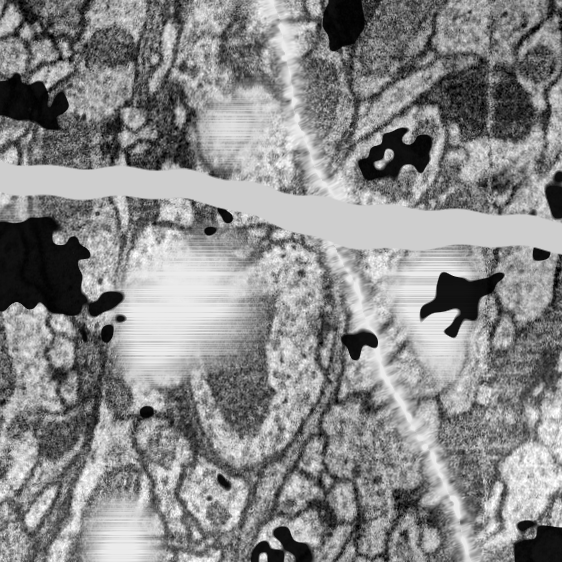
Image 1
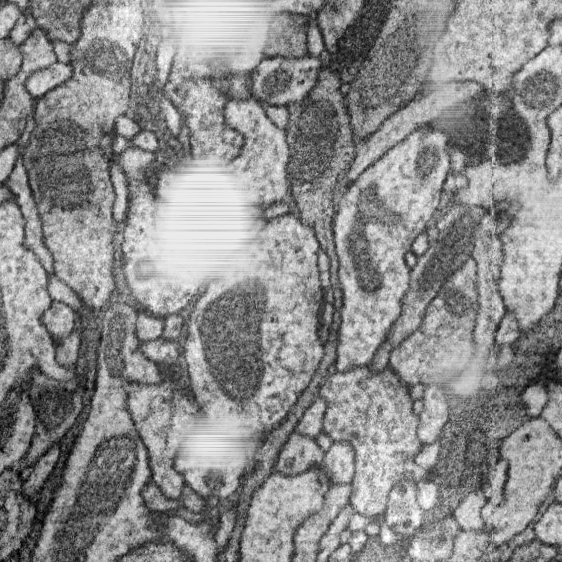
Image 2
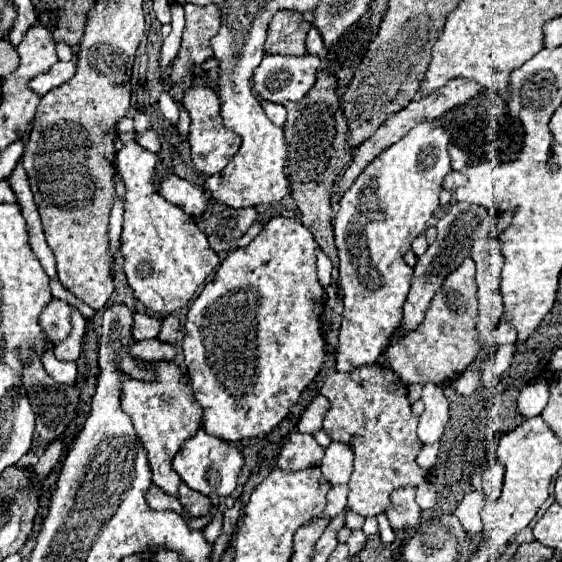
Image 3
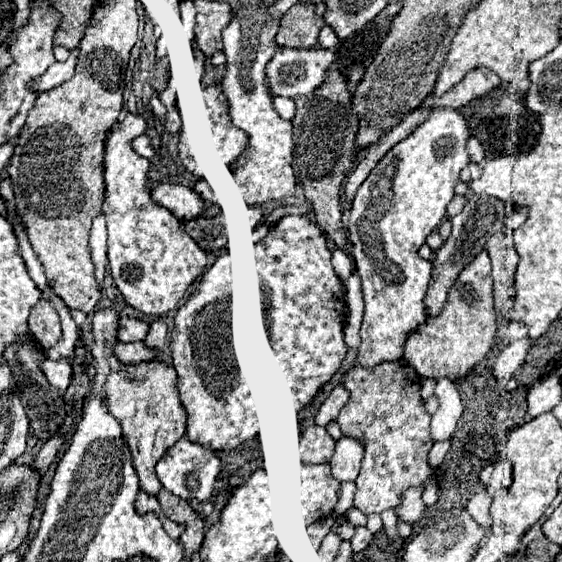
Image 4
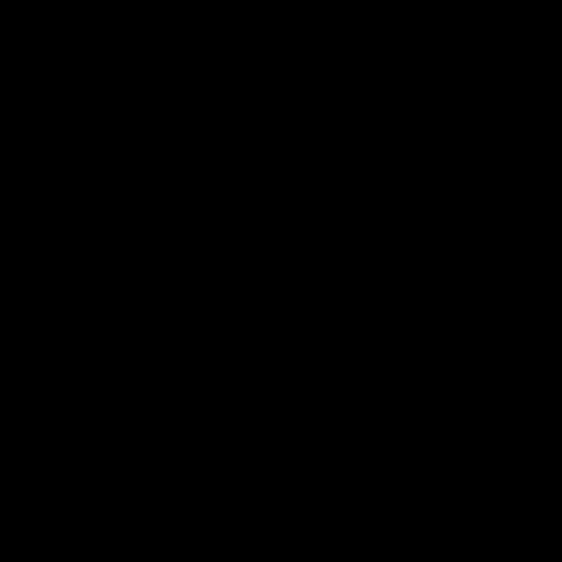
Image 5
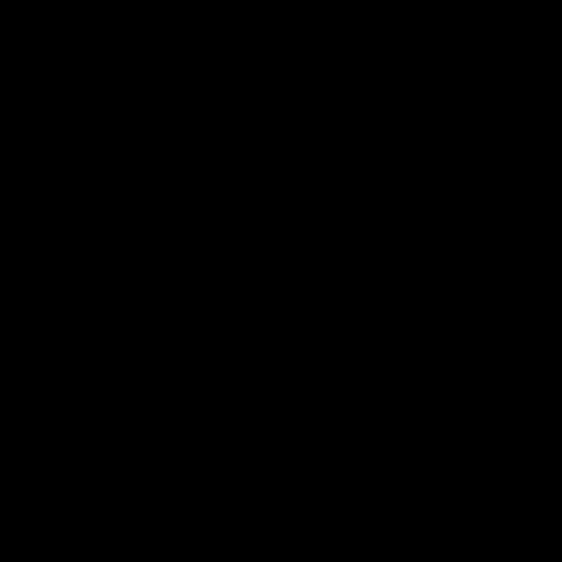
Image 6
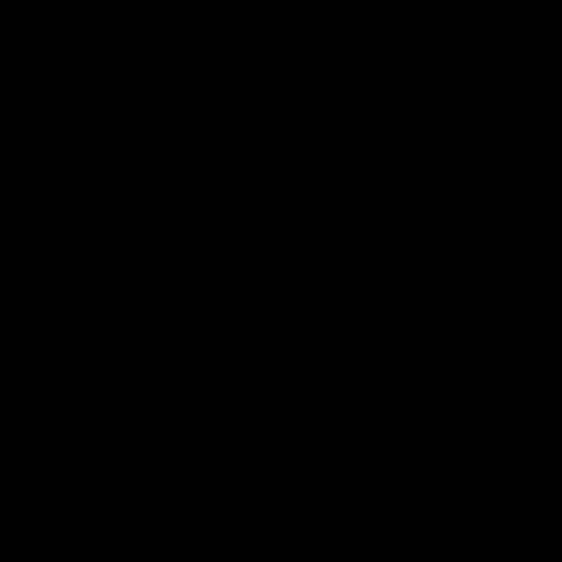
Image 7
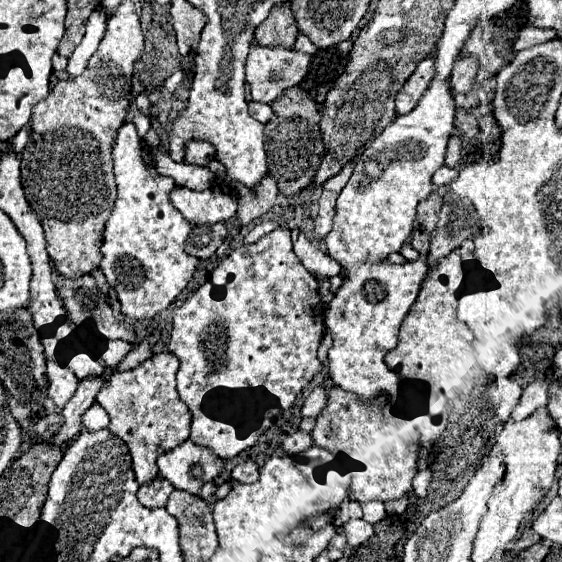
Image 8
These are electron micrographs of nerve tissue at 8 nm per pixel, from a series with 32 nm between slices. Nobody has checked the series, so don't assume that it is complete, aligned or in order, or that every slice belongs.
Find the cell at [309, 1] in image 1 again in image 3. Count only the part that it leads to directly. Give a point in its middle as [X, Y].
[315, 46]

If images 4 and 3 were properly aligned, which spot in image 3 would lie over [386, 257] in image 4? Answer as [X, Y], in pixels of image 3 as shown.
[369, 262]

